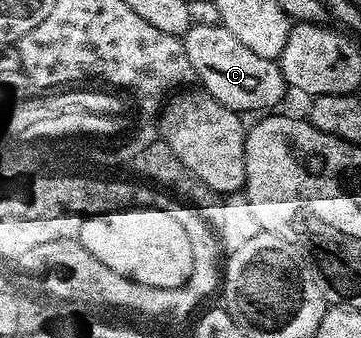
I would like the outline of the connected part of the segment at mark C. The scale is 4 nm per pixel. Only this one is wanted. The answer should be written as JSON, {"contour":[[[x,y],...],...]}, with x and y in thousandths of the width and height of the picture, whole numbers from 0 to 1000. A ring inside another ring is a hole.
{"contour":[[[579,71],[532,74],[504,115],[512,166],[524,166],[524,189],[535,189],[548,251],[562,251],[554,257],[571,275],[598,290],[618,314],[632,314],[637,325],[654,331],[676,331],[673,325],[751,331],[770,317],[762,311],[781,296],[784,275],[798,275],[801,257],[784,231],[770,180],[734,166],[712,166],[712,154],[679,142],[679,130],[668,130],[668,118],[657,118],[657,107],[645,107],[645,95],[634,95],[634,83],[623,83],[615,71],[601,77],[582,77]]]}

